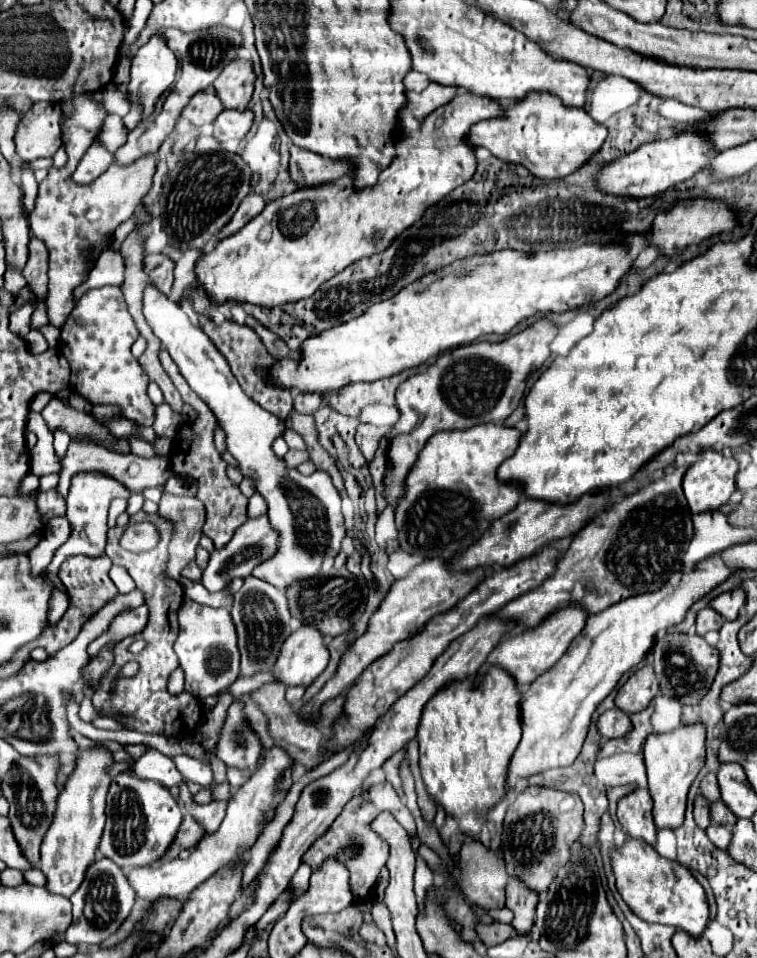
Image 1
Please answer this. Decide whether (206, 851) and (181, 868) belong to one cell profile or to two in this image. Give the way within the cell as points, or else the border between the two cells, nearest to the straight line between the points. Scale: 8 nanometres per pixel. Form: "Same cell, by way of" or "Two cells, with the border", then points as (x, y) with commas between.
Same cell, by way of (201, 866)

